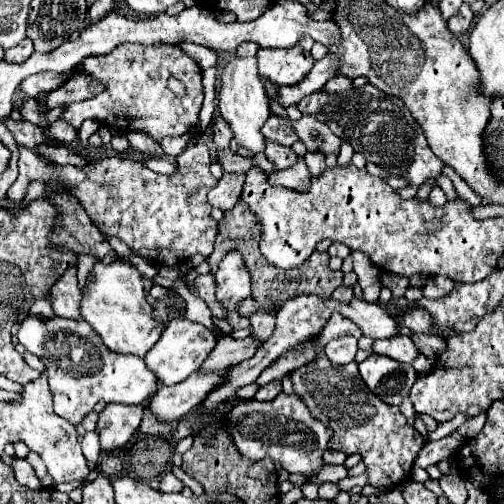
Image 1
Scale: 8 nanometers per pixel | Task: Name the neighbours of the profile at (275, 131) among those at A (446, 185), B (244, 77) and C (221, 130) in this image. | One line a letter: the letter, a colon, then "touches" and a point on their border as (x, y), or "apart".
A: apart
B: touches (262, 127)
C: apart

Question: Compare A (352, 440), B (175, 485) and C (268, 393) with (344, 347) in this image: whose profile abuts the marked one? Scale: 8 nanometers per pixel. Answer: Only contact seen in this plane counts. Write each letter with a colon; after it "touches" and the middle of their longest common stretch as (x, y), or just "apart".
A: touches (337, 364)
B: apart
C: apart

